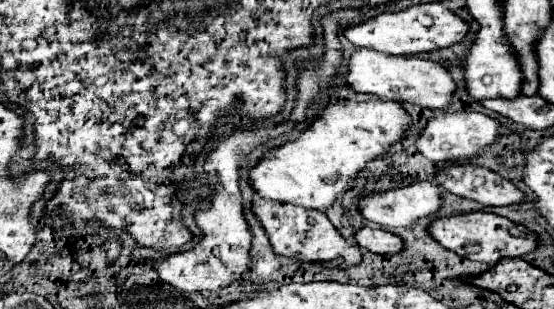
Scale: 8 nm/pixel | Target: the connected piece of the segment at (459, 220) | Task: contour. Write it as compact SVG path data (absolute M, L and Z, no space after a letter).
M466 212L466 214L456 214L448 218L438 218L430 222L428 234L440 242L440 246L456 252L458 256L464 256L468 260L478 260L486 264L496 264L500 258L510 256L524 256L532 252L538 242L532 232L528 232L524 226L518 226L510 222L508 218L502 218L492 212Z

